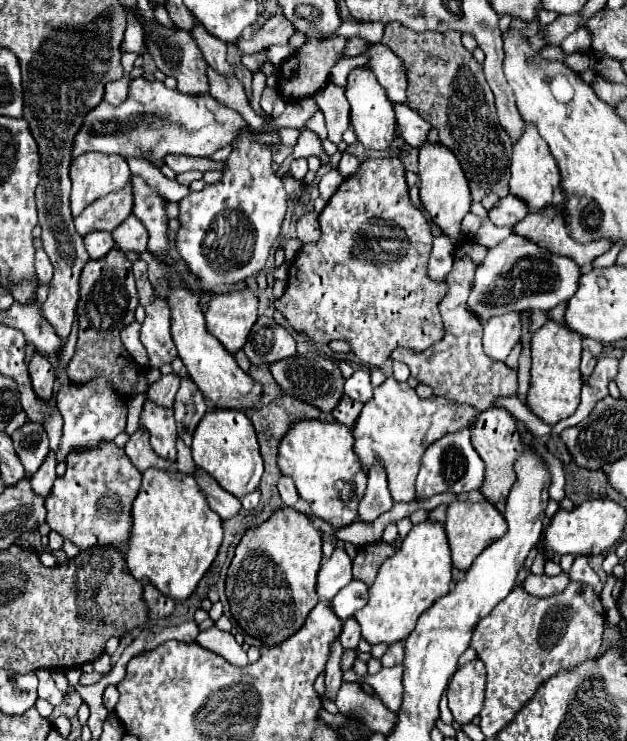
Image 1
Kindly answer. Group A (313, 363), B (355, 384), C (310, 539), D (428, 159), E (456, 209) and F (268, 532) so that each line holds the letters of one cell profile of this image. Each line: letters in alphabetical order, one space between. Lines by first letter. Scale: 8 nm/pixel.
A
B
C F
D E

